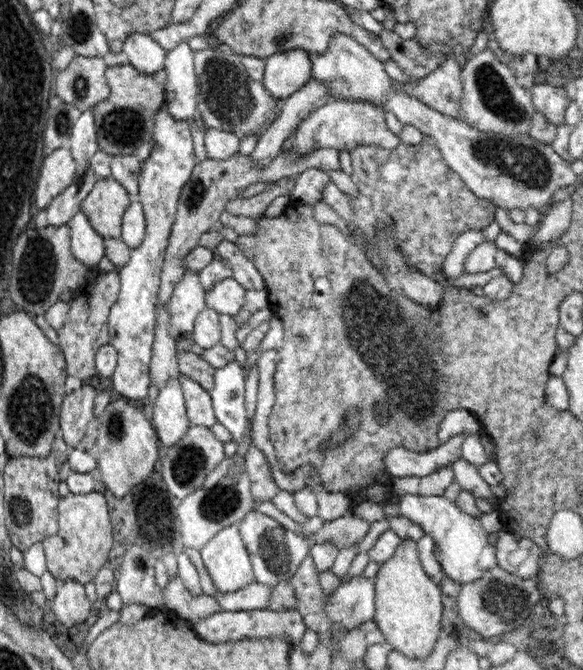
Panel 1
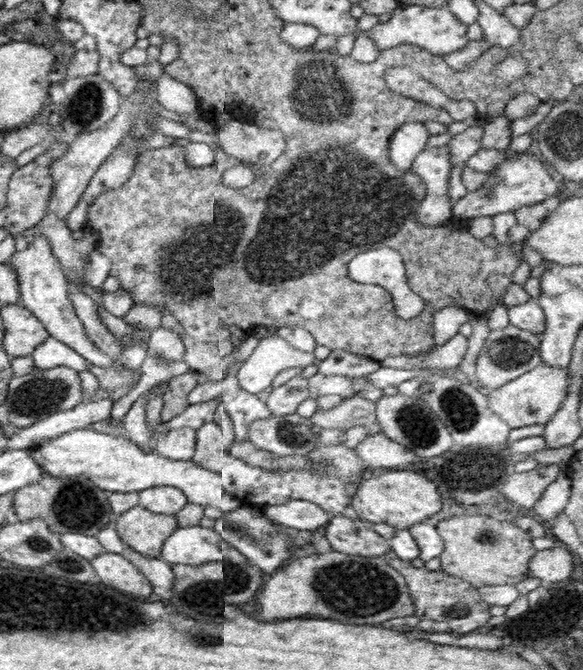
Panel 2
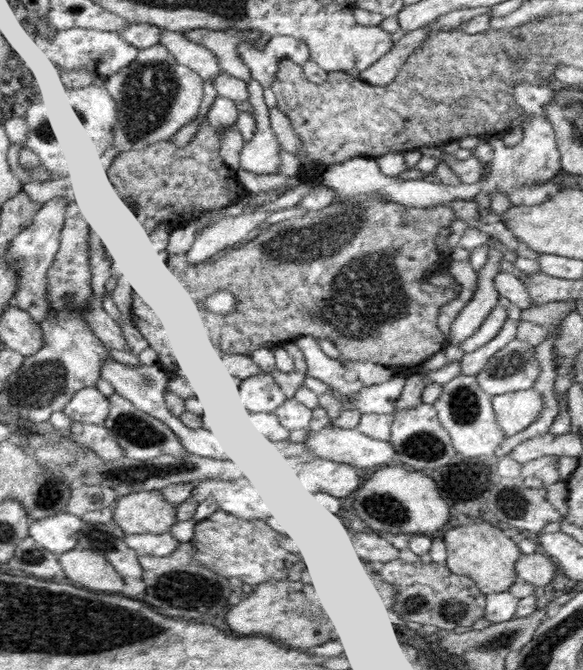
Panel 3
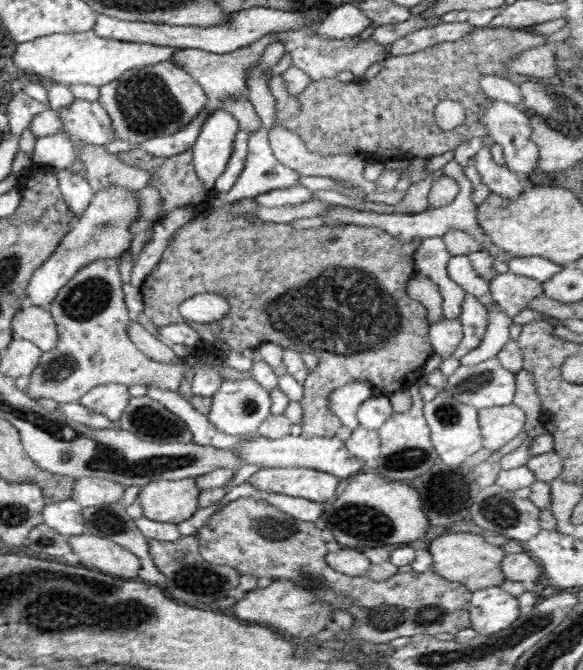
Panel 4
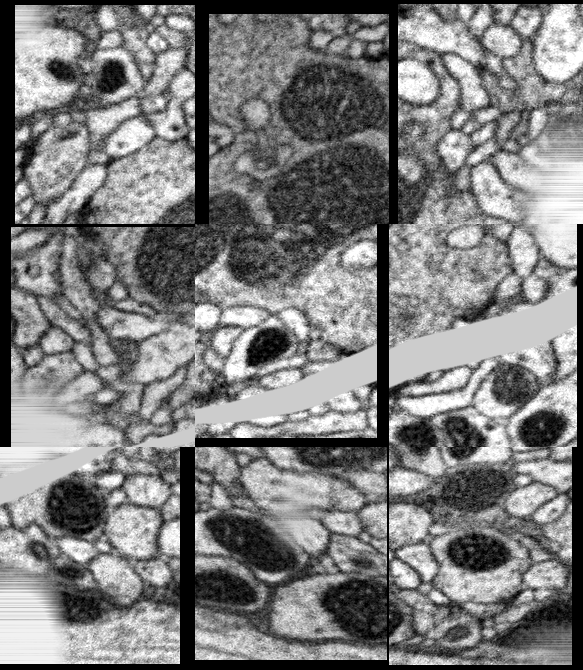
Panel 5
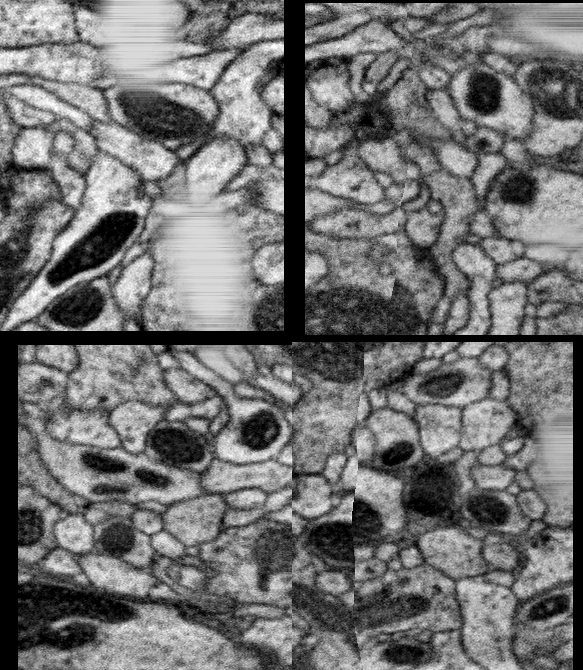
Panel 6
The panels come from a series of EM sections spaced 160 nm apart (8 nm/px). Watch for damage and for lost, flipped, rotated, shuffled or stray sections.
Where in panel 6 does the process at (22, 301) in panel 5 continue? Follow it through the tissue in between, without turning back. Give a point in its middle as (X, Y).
(55, 351)

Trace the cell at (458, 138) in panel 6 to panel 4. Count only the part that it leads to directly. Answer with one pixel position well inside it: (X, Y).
(461, 214)

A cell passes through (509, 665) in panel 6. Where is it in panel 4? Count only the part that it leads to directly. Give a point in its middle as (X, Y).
(492, 610)

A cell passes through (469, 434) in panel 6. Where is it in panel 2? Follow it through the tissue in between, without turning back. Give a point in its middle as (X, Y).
(533, 399)

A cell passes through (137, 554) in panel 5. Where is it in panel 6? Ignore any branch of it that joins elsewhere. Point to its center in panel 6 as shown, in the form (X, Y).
(198, 520)

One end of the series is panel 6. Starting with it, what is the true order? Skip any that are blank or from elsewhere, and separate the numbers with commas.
6, 4, 3, 1, 2, 5

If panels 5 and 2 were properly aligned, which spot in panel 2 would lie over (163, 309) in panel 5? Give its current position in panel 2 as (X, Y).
(155, 326)

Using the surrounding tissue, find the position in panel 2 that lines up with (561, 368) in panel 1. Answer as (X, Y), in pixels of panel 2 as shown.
(344, 57)

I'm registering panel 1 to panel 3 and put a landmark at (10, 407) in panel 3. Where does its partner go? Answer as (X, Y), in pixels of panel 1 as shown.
(207, 70)

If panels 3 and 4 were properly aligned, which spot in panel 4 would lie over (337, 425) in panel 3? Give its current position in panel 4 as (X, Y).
(321, 434)

